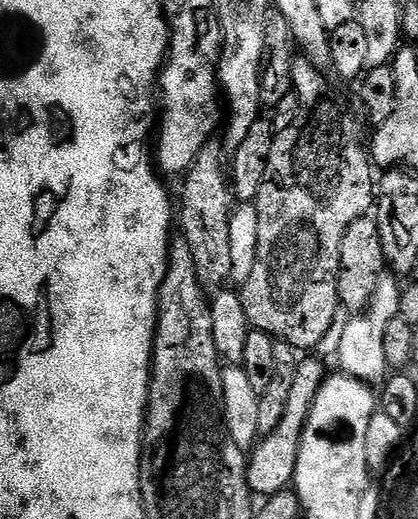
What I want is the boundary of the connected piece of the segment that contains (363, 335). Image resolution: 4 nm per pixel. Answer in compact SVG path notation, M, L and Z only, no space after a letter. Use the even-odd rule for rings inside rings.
M385 274L380 277L380 285L376 288L376 293L372 301L362 314L351 317L352 320L340 332L340 345L336 352L340 355L340 364L345 373L355 376L356 379L364 381L369 386L376 386L389 375L390 369L386 362L386 350L384 348L384 338L386 326L389 320L400 315L400 293L401 285L397 277L392 274Z

